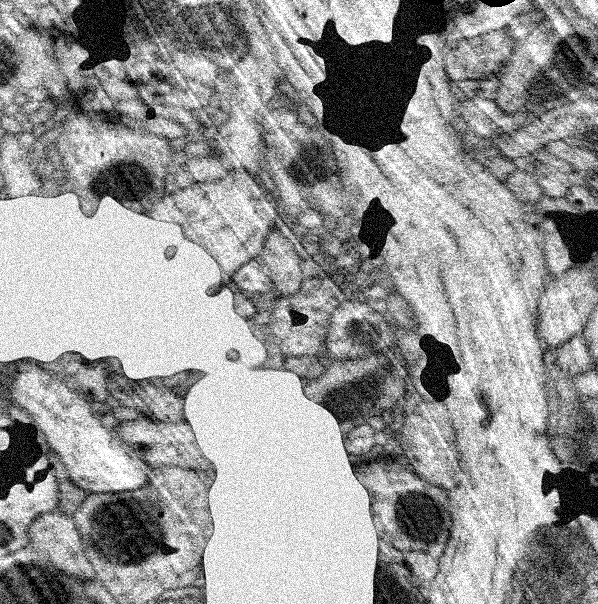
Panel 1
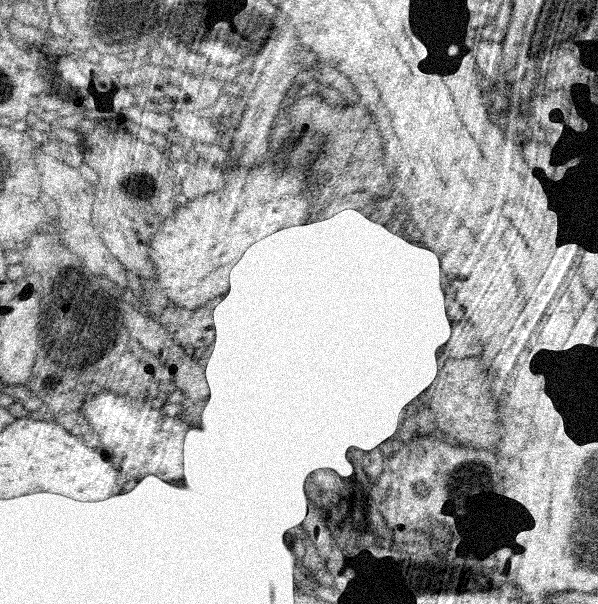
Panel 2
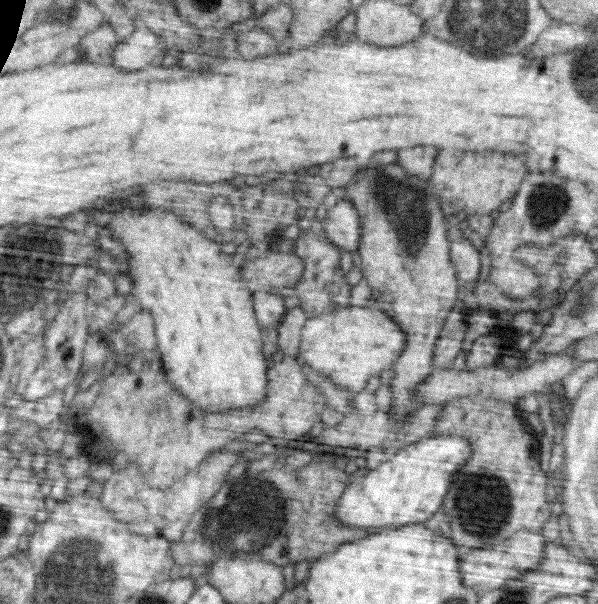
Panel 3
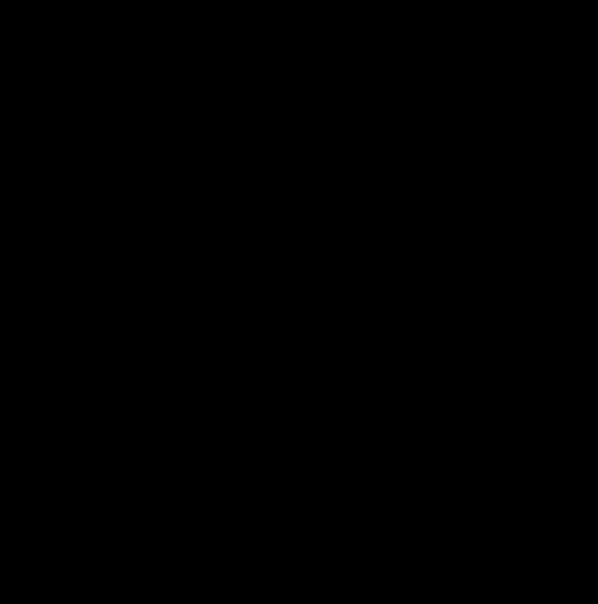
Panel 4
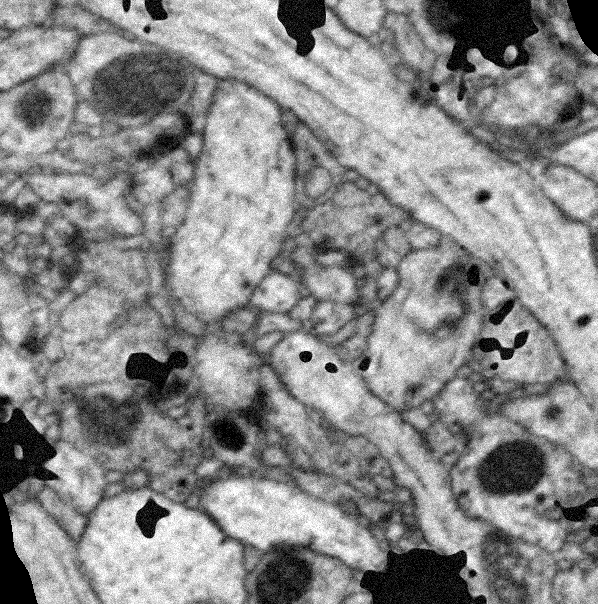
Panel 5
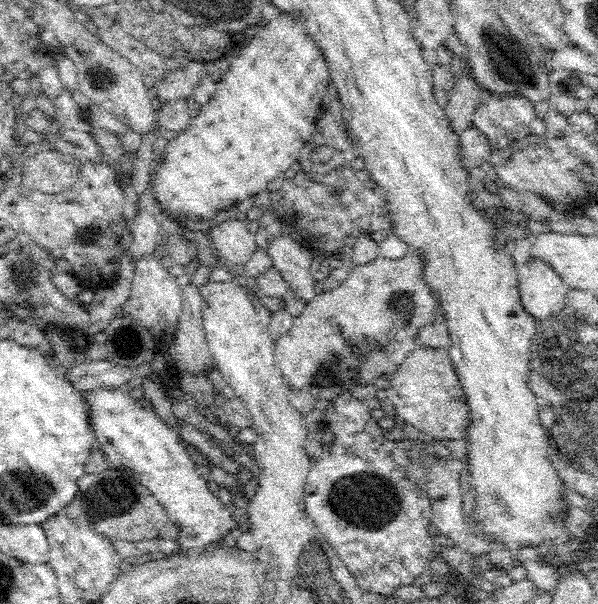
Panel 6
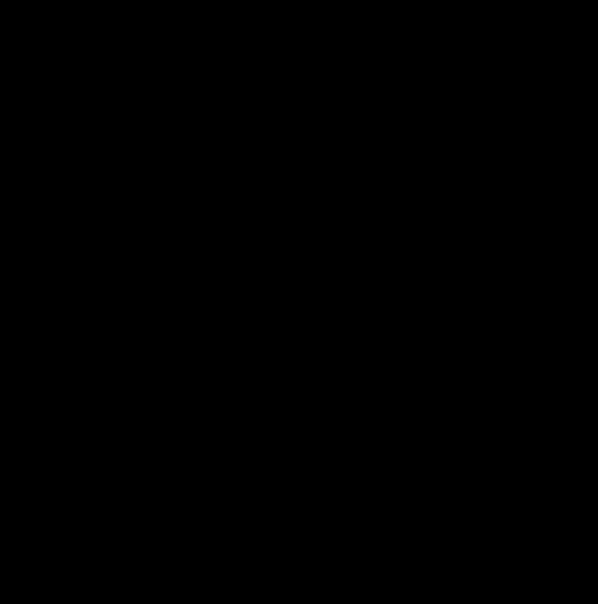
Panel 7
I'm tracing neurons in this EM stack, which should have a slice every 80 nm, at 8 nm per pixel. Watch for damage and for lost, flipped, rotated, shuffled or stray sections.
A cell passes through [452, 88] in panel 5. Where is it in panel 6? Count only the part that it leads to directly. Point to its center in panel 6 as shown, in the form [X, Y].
[474, 145]

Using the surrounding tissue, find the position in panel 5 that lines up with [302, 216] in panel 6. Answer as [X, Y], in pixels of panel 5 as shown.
[328, 245]

